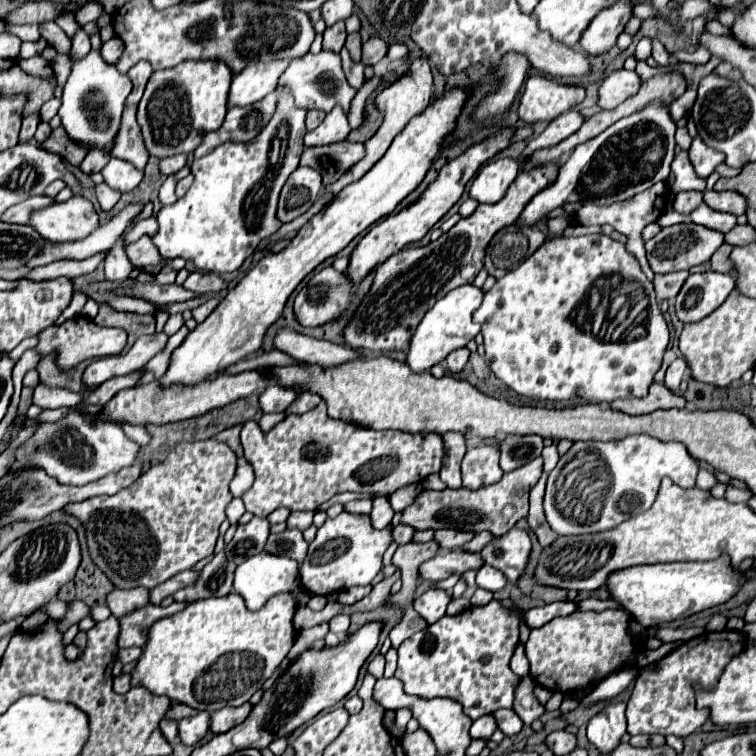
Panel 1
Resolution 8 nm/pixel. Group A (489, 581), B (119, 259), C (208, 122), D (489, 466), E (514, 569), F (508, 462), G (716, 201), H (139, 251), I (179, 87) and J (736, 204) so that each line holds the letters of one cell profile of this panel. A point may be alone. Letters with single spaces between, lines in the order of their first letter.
A
B
C I
D
E
F
G J
H

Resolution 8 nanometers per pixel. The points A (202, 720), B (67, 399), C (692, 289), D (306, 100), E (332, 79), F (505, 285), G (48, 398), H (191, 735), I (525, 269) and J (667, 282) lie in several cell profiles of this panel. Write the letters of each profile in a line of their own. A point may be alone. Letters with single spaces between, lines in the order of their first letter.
A H
B G
C
D E
F I
J

